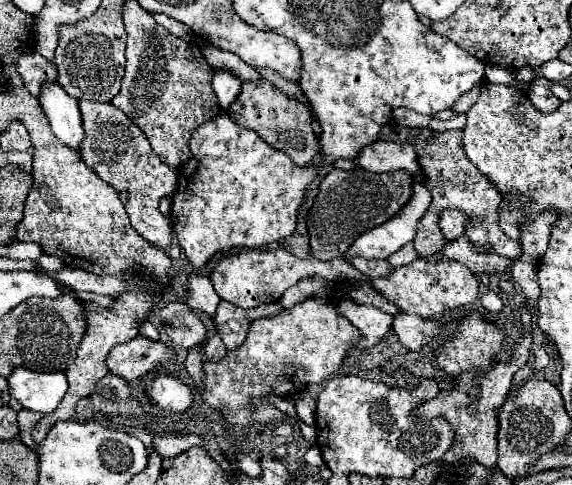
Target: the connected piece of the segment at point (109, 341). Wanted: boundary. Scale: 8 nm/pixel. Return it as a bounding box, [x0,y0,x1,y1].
[34,287,160,443]

